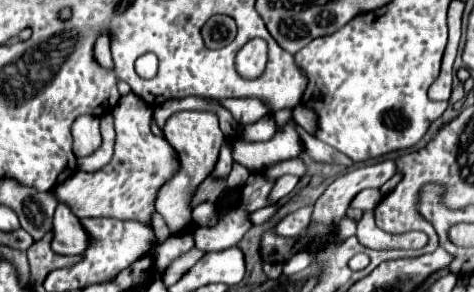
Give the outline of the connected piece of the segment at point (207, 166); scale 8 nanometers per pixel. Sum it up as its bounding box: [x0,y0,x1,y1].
[157,111,225,233]

